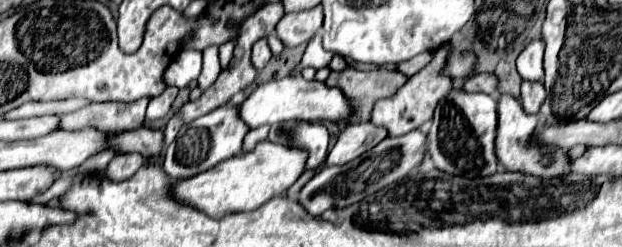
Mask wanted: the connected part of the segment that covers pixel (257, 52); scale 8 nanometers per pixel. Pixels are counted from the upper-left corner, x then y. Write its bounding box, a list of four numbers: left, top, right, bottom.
[253,37,273,71]

